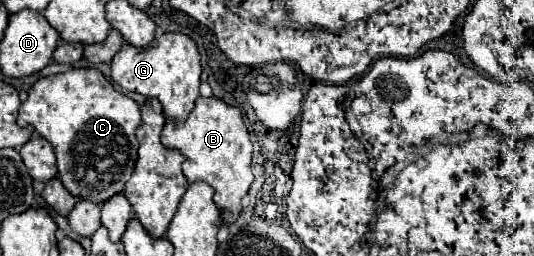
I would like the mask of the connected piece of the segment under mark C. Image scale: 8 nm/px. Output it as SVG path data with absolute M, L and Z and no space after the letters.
M81 68L81 70L71 70L67 74L55 74L37 80L29 90L27 100L19 108L17 124L25 126L25 122L31 124L35 132L39 132L39 136L53 146L57 156L59 180L75 198L103 204L109 198L123 192L125 182L131 178L137 162L135 130L141 124L141 110L137 102L117 92L115 86L99 70Z

